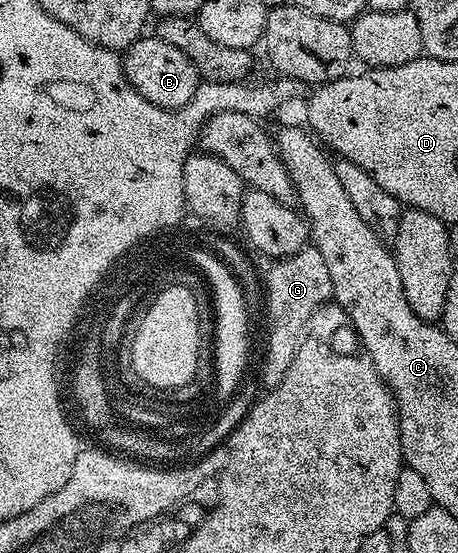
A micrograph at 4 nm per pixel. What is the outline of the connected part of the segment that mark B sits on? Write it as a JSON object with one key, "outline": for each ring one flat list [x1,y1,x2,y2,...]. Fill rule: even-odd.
{"outline":[[157,35,139,37,124,50,121,58,128,83,132,83,132,87,136,87,136,91,140,91,148,103,156,103,156,107,182,109,198,94,200,78,196,67,192,67,192,59,188,59,184,51,172,47,172,43,164,43,164,39]]}

